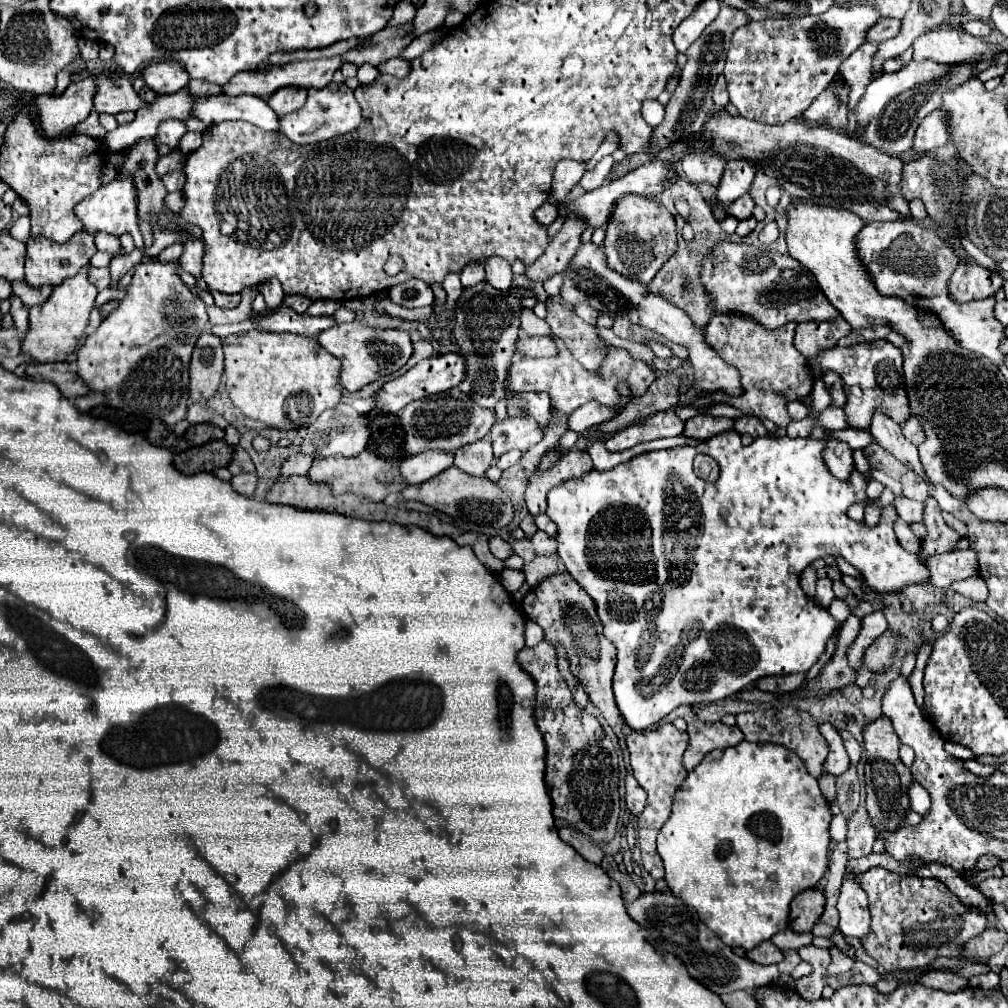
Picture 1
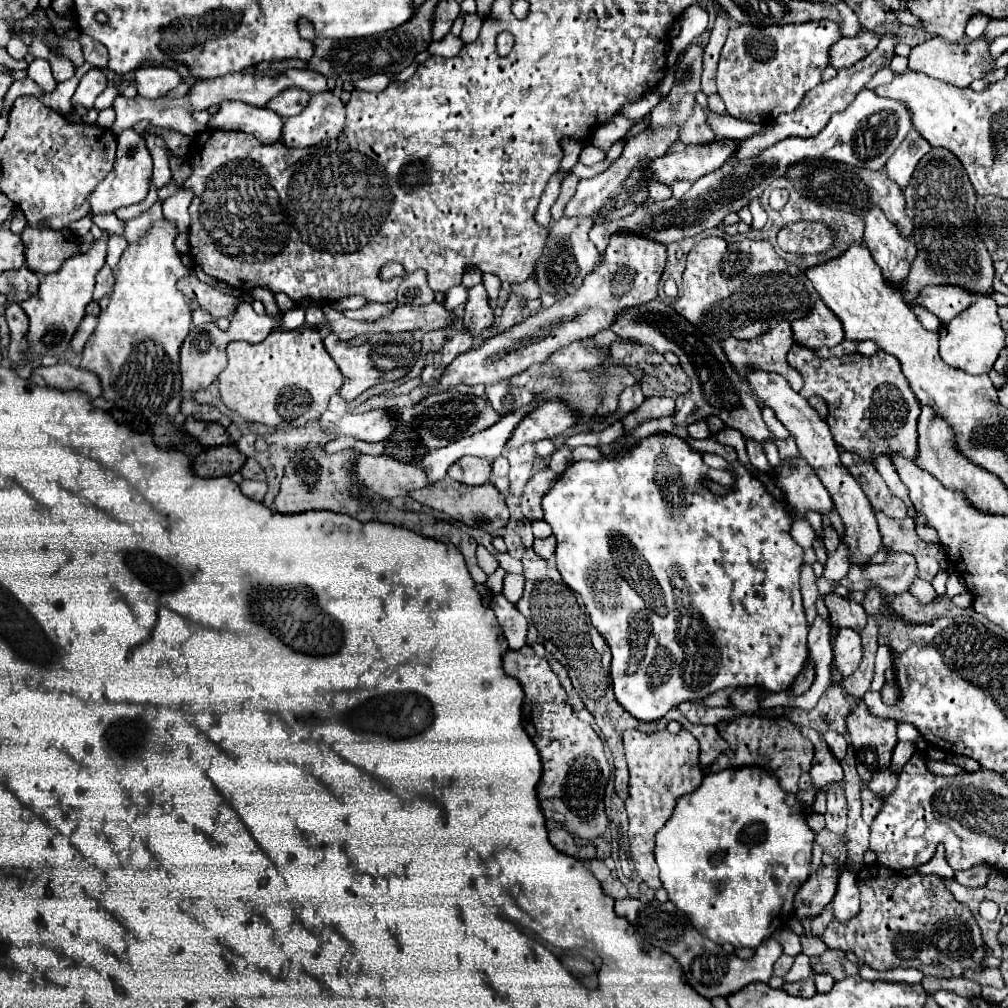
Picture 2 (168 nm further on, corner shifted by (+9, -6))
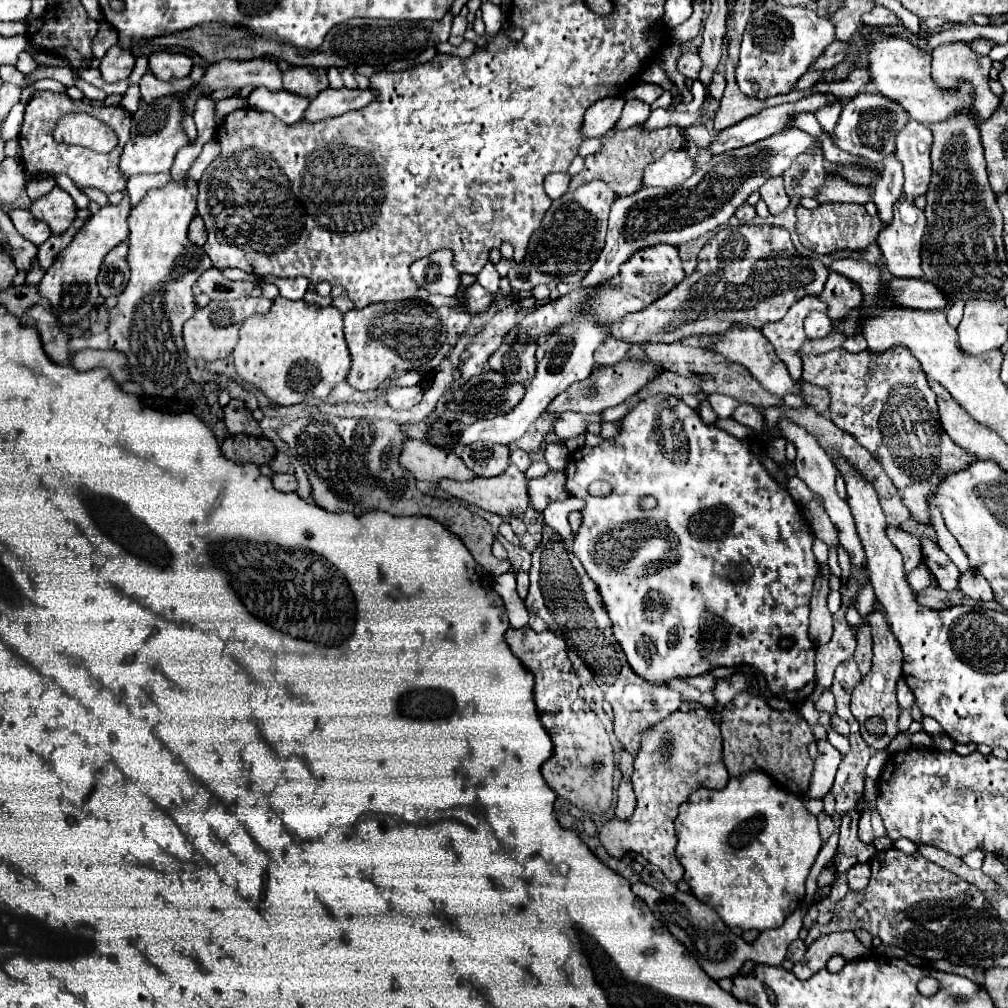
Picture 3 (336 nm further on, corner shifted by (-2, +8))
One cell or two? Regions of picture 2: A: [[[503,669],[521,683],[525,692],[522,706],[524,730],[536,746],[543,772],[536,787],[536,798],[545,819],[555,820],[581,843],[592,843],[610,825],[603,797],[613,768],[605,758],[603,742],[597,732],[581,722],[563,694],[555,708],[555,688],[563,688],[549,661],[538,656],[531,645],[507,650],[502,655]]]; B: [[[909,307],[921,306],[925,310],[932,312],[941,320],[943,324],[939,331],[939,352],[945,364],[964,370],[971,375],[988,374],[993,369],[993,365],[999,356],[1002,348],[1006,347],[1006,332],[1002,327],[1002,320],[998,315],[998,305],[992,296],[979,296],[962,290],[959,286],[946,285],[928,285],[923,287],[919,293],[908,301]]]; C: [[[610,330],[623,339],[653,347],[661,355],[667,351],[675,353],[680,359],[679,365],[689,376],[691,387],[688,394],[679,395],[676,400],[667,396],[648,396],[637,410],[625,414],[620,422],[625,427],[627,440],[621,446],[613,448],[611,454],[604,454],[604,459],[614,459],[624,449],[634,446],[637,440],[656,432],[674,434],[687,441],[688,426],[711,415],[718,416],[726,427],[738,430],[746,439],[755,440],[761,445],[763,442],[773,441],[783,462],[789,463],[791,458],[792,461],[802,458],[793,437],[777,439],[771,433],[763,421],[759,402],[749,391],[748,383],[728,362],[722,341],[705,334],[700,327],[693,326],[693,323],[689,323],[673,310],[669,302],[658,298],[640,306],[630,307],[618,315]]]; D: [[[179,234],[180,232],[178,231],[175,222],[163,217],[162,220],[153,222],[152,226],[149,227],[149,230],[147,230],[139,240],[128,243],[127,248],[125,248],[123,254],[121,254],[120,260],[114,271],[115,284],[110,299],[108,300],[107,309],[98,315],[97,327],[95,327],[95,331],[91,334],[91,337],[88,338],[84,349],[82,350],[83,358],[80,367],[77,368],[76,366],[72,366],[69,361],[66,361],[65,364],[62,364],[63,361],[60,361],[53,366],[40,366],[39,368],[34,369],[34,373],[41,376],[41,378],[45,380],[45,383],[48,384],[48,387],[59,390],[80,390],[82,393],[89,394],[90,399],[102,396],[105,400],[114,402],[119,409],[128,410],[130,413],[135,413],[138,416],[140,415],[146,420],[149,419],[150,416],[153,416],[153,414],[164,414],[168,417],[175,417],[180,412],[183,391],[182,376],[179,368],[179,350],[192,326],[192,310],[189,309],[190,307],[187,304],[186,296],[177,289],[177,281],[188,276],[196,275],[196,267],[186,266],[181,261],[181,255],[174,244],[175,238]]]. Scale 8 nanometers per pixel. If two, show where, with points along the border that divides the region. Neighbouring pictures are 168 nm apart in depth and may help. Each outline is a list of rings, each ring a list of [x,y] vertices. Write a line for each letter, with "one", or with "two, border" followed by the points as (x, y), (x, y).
A: one
B: two, border (975, 296), (966, 308), (943, 324)
C: two, border (676, 400), (674, 410), (669, 416), (641, 421), (626, 434)
D: two, border (79, 367), (88, 369), (96, 375), (100, 381), (102, 395)

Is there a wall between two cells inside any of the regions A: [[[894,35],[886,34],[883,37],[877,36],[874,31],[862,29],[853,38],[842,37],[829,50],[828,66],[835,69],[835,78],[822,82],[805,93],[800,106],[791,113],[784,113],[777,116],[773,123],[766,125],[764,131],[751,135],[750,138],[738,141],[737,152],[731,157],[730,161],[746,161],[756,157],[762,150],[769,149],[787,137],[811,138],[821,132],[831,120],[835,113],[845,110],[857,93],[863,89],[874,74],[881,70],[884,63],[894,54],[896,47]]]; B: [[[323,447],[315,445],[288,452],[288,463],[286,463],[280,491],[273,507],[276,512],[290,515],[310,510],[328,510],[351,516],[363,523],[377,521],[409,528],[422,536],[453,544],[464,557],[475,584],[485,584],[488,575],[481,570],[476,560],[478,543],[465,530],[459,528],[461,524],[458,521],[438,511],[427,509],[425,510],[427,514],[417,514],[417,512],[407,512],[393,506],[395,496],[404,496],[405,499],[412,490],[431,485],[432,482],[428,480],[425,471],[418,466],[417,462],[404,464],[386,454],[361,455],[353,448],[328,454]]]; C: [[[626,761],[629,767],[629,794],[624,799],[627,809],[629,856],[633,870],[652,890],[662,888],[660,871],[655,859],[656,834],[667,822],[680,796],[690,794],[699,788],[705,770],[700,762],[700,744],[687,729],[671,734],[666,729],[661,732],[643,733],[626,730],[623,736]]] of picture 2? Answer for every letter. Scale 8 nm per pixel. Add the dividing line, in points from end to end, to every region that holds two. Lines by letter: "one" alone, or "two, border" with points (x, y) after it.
A: two, border (880, 37), (876, 46), (865, 56), (854, 64), (839, 68), (836, 71)
B: two, border (362, 455), (355, 463), (357, 478), (376, 493), (393, 500)
C: one

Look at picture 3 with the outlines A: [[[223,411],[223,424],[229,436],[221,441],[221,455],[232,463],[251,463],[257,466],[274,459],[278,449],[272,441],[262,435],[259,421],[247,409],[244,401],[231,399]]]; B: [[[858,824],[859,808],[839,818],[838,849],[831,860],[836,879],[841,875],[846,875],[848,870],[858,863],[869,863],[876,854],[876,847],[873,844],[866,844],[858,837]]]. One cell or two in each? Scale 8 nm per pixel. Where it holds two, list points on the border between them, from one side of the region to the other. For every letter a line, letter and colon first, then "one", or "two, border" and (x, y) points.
A: two, border (229, 435), (237, 433), (261, 435)
B: one

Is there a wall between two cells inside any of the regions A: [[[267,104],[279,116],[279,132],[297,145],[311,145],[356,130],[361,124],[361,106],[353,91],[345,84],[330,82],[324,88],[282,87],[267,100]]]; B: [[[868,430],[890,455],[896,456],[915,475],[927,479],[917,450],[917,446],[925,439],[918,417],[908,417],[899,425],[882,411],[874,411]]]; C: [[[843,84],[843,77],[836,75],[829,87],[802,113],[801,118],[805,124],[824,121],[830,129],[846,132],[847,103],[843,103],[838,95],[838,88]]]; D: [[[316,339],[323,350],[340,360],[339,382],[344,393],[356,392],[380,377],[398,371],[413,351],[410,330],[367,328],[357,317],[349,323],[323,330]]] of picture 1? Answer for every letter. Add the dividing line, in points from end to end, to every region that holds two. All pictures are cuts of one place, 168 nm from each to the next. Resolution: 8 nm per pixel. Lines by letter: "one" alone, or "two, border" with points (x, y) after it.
A: two, border (307, 89), (302, 105), (297, 110), (279, 117)
B: two, border (899, 425), (901, 433), (916, 446)
C: one
D: one

